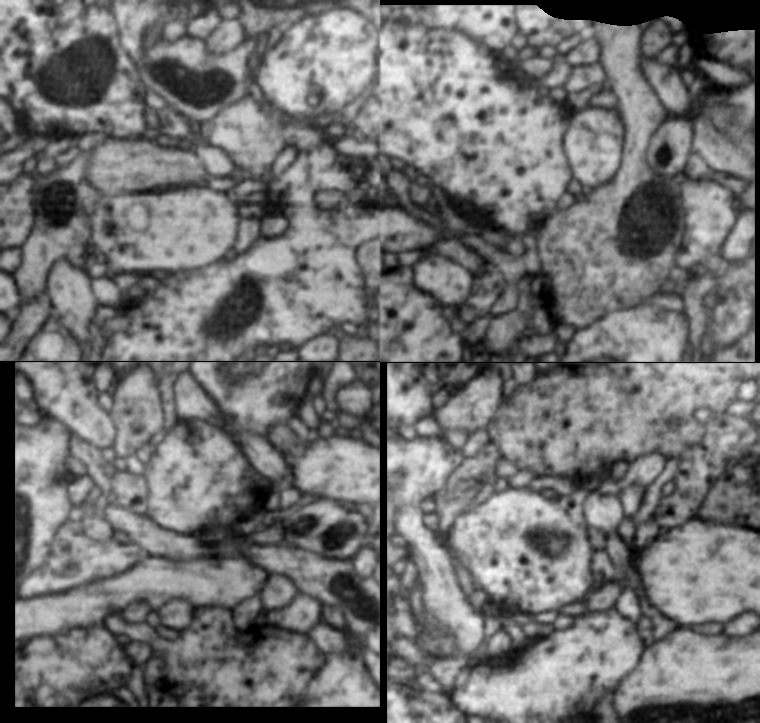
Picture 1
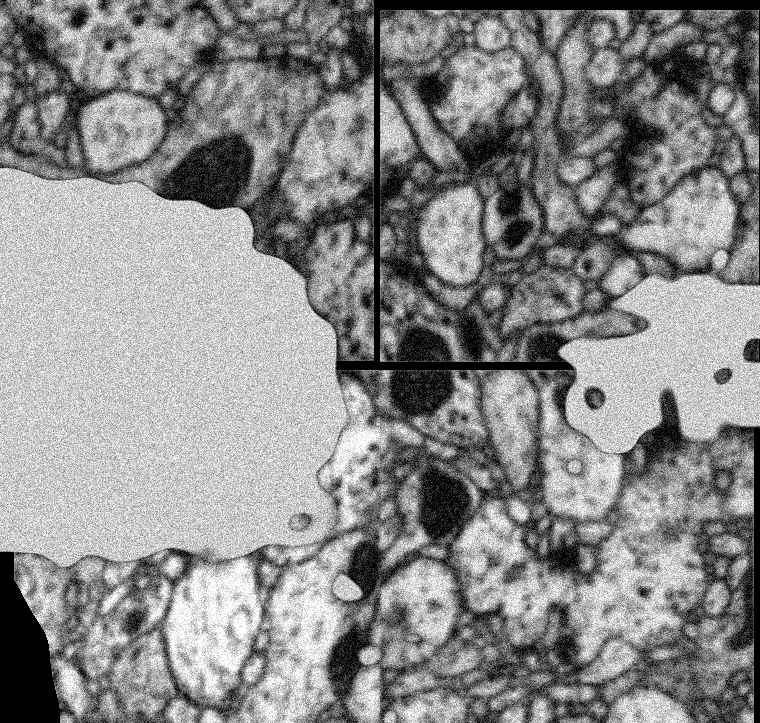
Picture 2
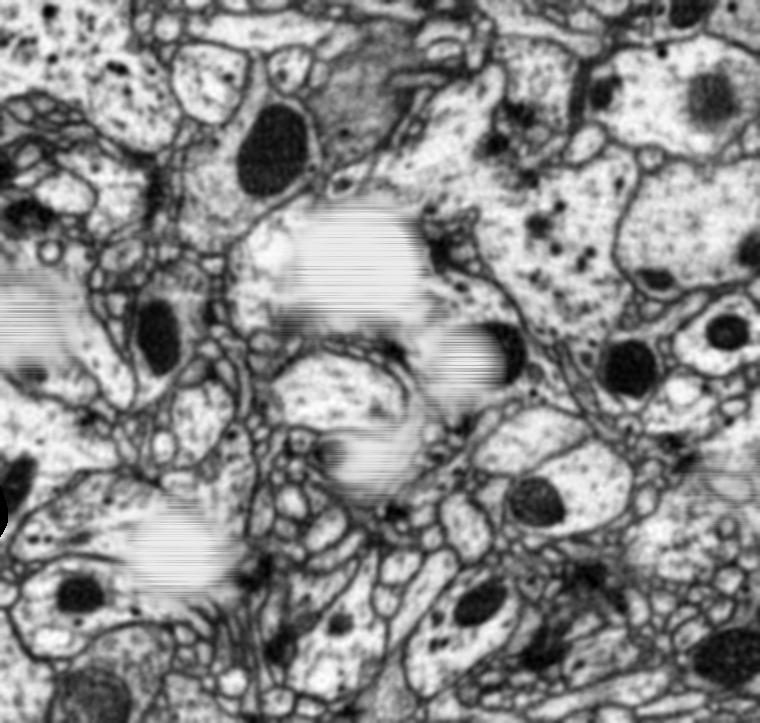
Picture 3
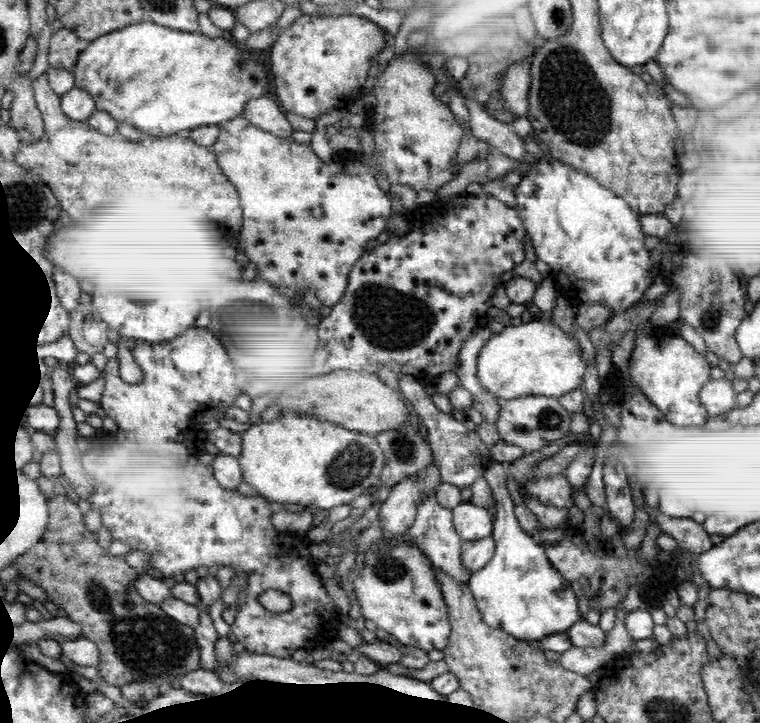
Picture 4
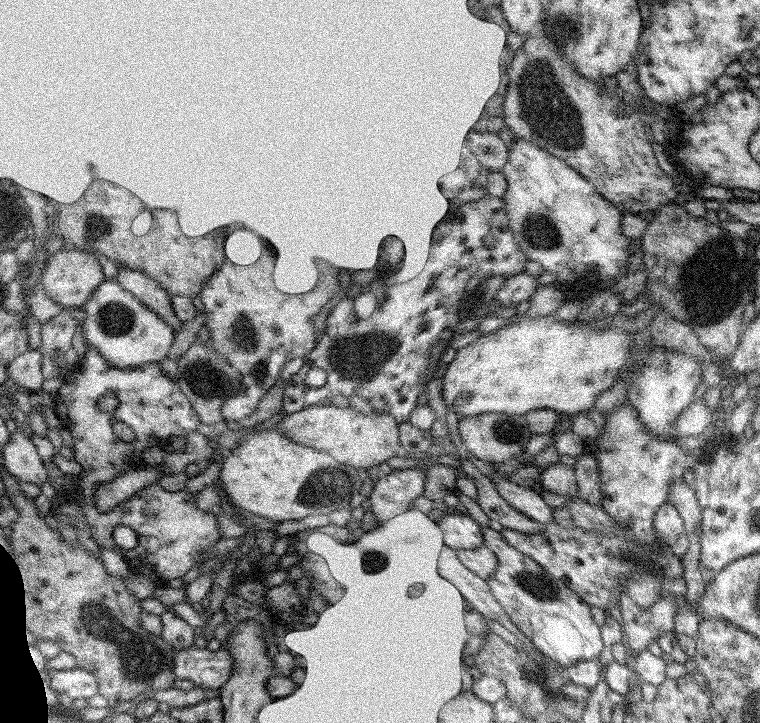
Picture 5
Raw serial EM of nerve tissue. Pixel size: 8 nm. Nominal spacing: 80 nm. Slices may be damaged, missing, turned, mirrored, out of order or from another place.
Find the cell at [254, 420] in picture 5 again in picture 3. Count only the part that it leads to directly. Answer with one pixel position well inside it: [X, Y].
[583, 393]

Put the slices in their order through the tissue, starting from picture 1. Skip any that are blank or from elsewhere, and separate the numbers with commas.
1, 2, 4, 3, 5

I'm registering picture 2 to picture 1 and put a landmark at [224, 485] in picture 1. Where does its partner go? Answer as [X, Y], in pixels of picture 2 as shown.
[480, 123]

